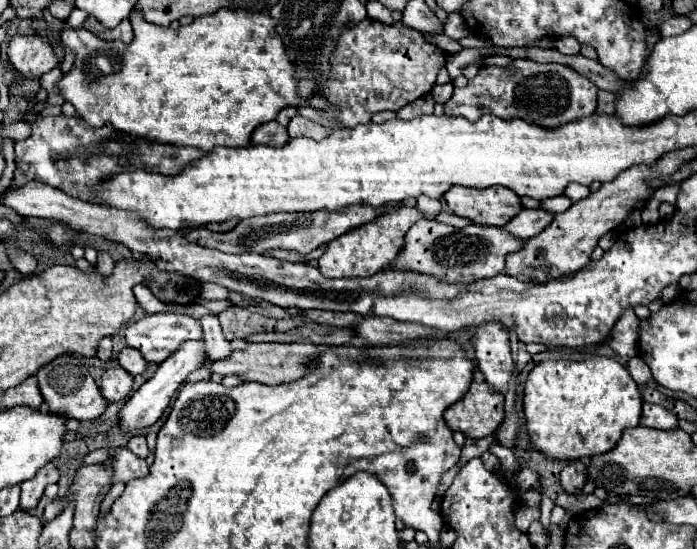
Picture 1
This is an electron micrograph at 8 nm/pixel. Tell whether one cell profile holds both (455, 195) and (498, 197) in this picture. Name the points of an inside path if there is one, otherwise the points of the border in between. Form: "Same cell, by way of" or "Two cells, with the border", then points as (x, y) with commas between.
Same cell, by way of (477, 197)

